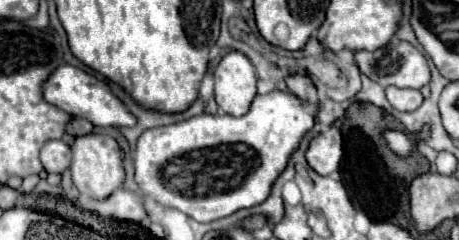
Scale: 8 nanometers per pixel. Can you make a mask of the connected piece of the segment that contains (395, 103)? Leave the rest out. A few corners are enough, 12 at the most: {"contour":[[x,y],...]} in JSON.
{"contour":[[387,86],[389,104],[399,112],[413,112],[423,104],[419,90]]}

